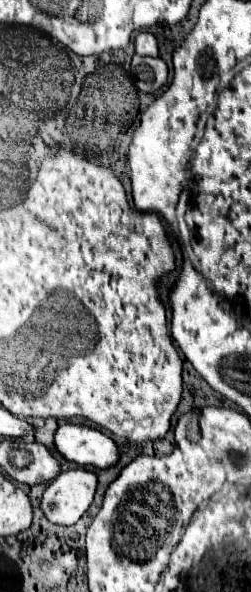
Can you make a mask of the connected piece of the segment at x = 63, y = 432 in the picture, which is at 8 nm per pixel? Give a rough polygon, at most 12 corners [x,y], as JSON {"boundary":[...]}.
{"boundary":[[61,424],[55,446],[85,468],[119,462],[115,440],[87,424]]}

